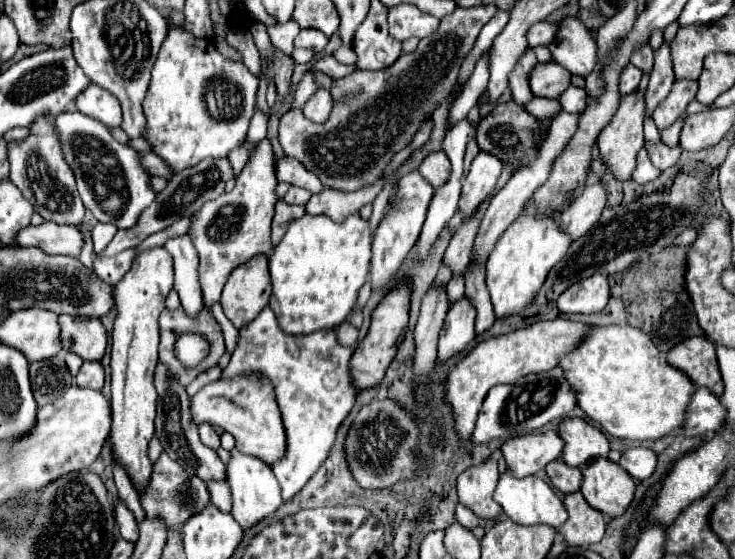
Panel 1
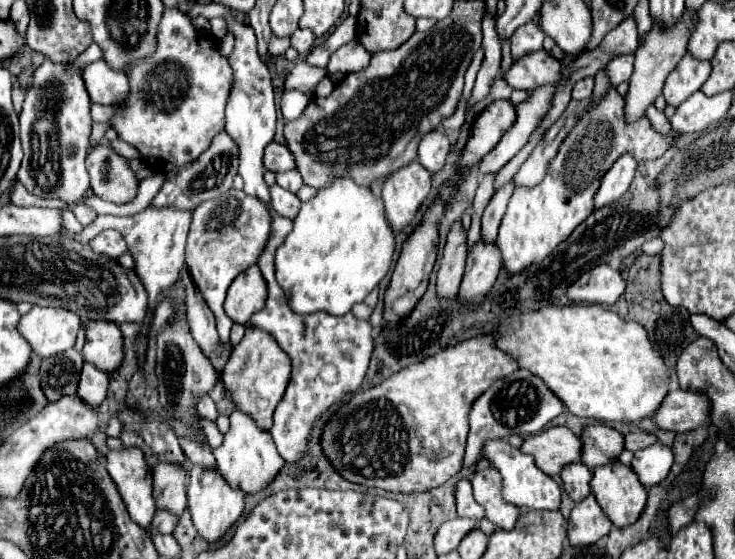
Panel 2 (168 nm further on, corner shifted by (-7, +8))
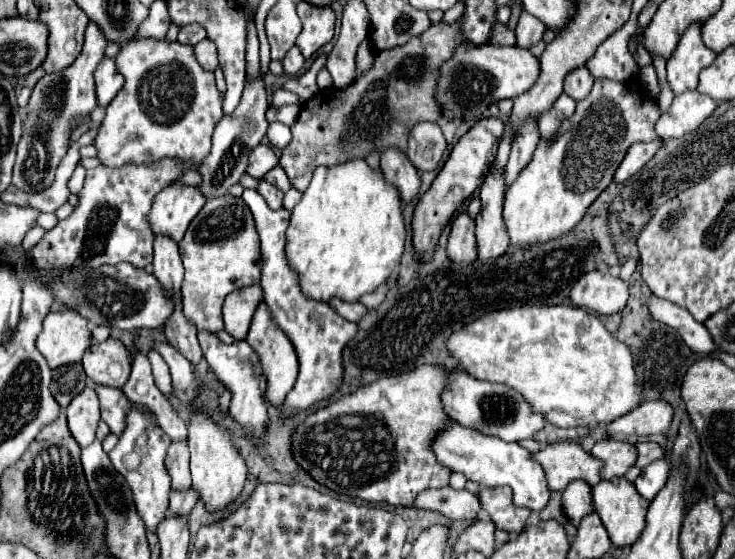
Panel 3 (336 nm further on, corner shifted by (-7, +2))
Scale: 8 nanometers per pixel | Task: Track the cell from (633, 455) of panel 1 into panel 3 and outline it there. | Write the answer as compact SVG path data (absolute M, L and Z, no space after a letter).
M665 458L649 464L641 476L635 480L635 488L637 492L645 498L645 500L653 500L657 496L657 492L665 486L667 474L669 474L669 462Z

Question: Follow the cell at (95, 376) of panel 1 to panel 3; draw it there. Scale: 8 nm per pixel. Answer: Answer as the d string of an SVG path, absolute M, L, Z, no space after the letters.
M85 388L71 404L67 406L69 432L81 448L87 448L95 440L95 430L99 422L99 400L93 388Z

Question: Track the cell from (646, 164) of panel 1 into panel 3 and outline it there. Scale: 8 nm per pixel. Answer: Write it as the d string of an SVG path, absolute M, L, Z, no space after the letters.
M639 74L623 82L597 78L591 92L577 102L575 114L561 122L555 140L553 138L539 140L531 162L519 172L515 182L509 186L505 196L503 218L509 230L511 244L513 246L537 244L539 240L553 240L557 236L567 234L587 212L589 204L597 198L597 194L601 194L609 186L627 148L635 142L647 142L657 138L653 128L659 114L661 114L659 104L641 90Z

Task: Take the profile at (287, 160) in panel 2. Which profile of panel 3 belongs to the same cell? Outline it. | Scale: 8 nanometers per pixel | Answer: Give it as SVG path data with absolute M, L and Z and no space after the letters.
M259 144L257 148L253 148L253 152L249 154L249 166L247 166L247 174L253 178L263 178L265 172L269 172L269 168L275 168L279 164L277 156L273 154L273 150L265 144Z

